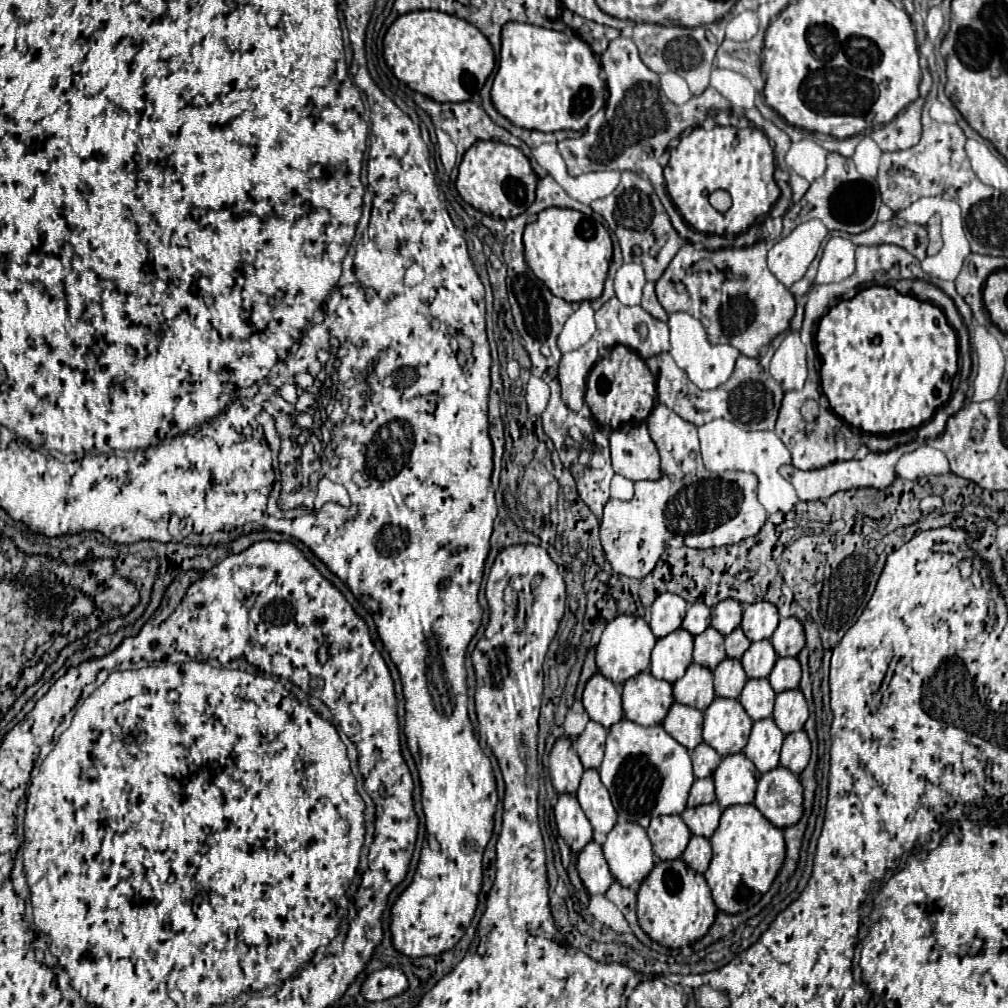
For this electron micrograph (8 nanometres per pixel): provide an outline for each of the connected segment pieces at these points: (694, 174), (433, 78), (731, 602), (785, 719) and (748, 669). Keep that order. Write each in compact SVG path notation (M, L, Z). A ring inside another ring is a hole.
M753 125L745 129L721 127L713 129L695 127L691 133L681 135L679 145L673 147L671 159L665 167L667 193L683 219L699 233L709 235L737 235L747 231L757 217L767 215L779 199L779 187L773 181L775 157L773 147L765 133ZM717 189L727 189L733 205L729 211L719 213L709 205L709 195Z
M411 11L397 17L385 33L383 51L399 81L439 103L473 99L495 67L487 37L475 25L443 11Z
M723 599L711 609L711 627L719 633L729 635L735 627L739 627L743 619L743 607L737 599Z
M791 689L777 695L773 719L783 733L793 733L803 729L807 717L809 717L809 709L801 689Z
M769 639L751 643L751 647L741 657L743 669L745 669L745 673L747 673L749 679L769 677L775 661L777 661L777 655L775 655L775 649L773 649L773 645L771 645Z

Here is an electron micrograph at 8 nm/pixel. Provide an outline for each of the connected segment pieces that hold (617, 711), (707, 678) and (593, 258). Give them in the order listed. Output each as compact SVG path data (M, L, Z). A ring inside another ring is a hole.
M595 673L583 691L583 707L593 721L599 721L603 727L611 727L615 721L623 719L621 709L621 689L601 673Z
M691 663L687 673L673 683L673 697L683 705L691 705L701 711L707 709L707 705L715 699L711 669Z
M543 209L523 233L525 261L531 271L565 301L593 301L603 293L603 281L611 263L611 237L607 229L575 209Z

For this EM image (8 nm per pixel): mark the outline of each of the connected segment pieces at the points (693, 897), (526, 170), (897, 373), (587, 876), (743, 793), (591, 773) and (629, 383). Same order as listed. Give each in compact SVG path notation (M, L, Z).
M681 859L655 863L637 893L637 917L641 929L653 941L665 947L677 949L701 939L713 925L715 915L717 907L711 899L711 891L705 877L687 867Z
M475 141L465 151L455 181L455 187L465 203L497 219L509 219L525 213L535 199L535 185L537 175L531 169L529 159L517 147L501 141Z
M885 285L867 287L823 315L815 347L821 359L823 393L831 409L853 427L873 435L905 431L929 421L935 409L951 395L951 379L957 373L957 337L945 313L929 301L919 301L915 295L903 295Z
M593 839L577 855L577 871L589 895L605 893L613 883L613 875L603 857L603 847Z
M733 753L723 757L713 773L715 793L721 809L725 809L727 805L751 803L755 797L759 775L761 773L747 759L745 753Z
M585 769L576 797L583 813L591 821L593 831L607 835L617 821L617 813L611 803L609 791L605 789L605 785L599 779L597 769Z
M615 345L609 351L609 357L603 357L593 365L587 377L585 403L589 405L597 425L607 425L613 431L631 419L635 423L641 423L647 419L655 405L655 377L651 375L647 363L633 349Z

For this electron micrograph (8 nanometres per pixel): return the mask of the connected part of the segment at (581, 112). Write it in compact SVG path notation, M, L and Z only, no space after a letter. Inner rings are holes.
M509 21L501 29L501 55L491 101L517 127L545 133L561 129L581 131L605 107L605 81L599 73L597 57L577 33Z

